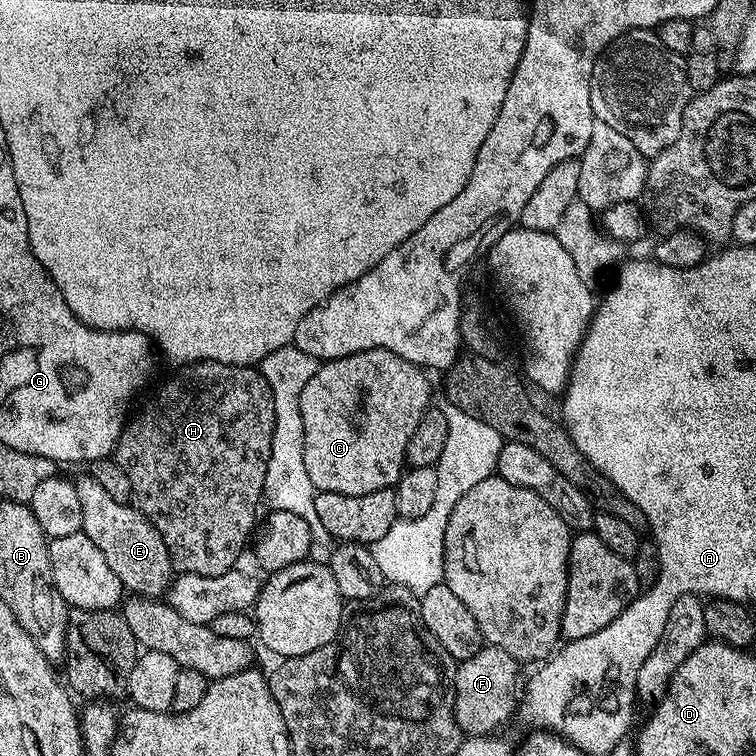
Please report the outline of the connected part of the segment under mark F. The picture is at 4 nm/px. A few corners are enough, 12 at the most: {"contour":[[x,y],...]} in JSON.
{"contour":[[488,644],[455,665],[454,714],[469,737],[518,708],[521,665]]}

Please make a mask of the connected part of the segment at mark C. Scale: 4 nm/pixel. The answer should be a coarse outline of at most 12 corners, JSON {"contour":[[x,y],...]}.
{"contour":[[385,348],[301,394],[317,492],[395,489],[429,373]]}

